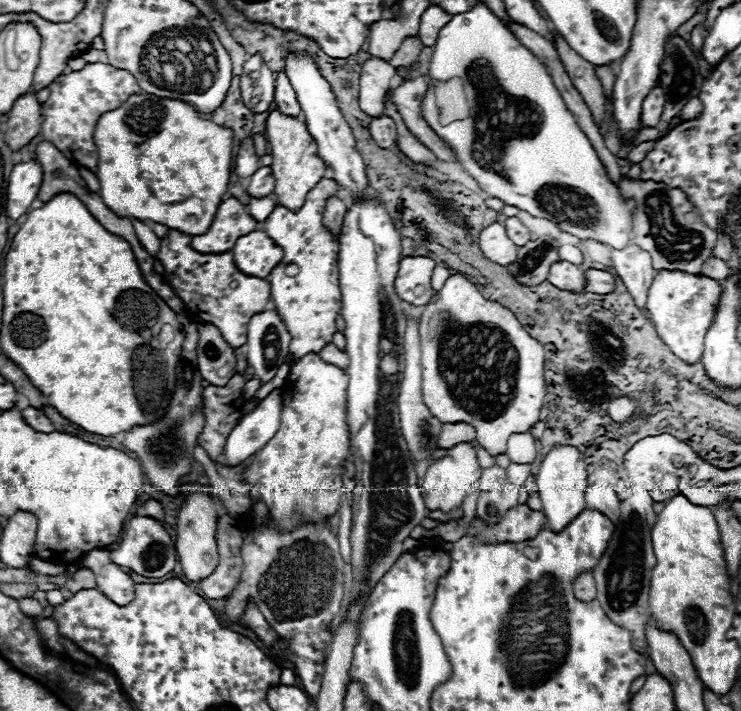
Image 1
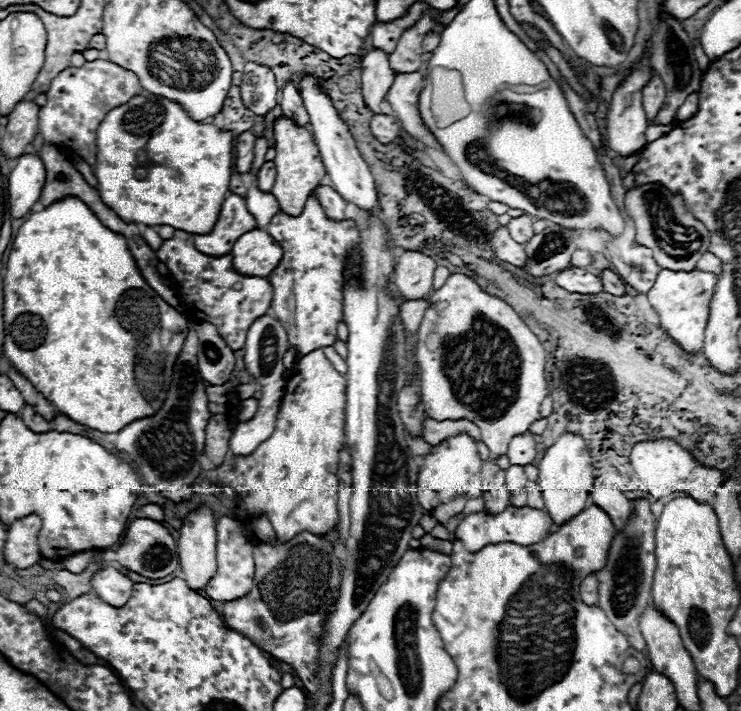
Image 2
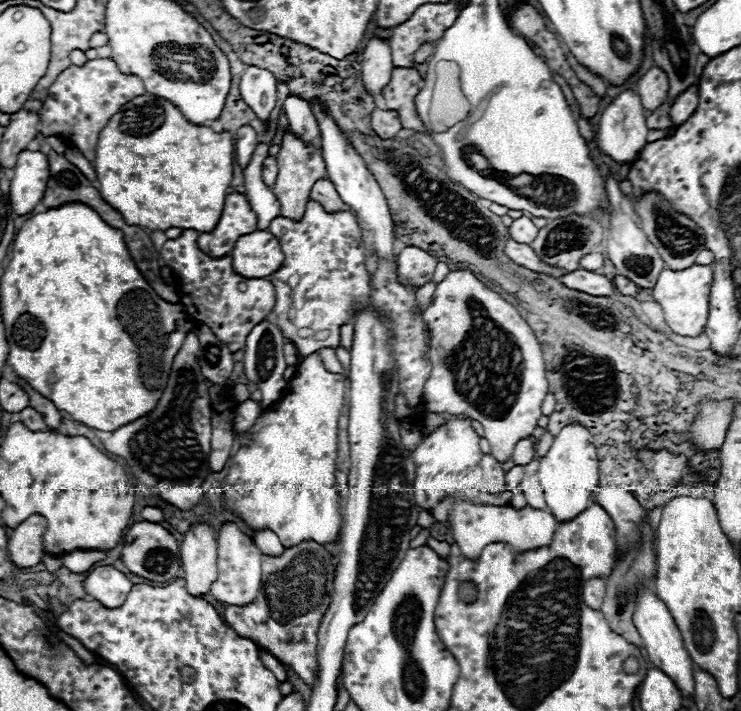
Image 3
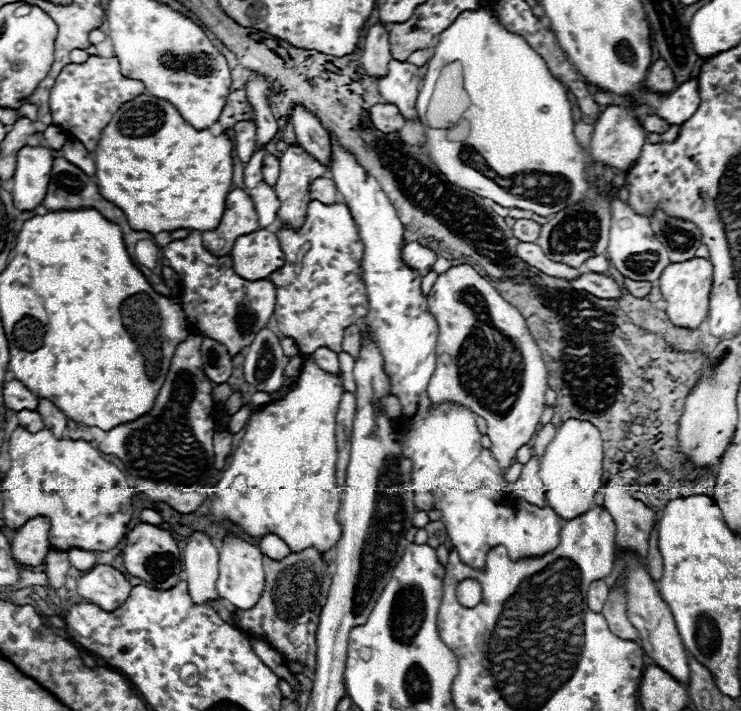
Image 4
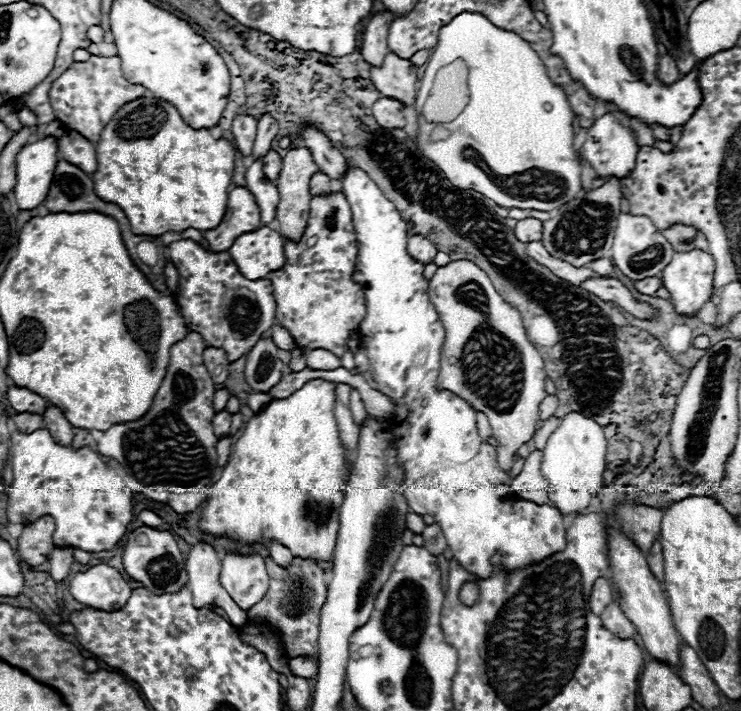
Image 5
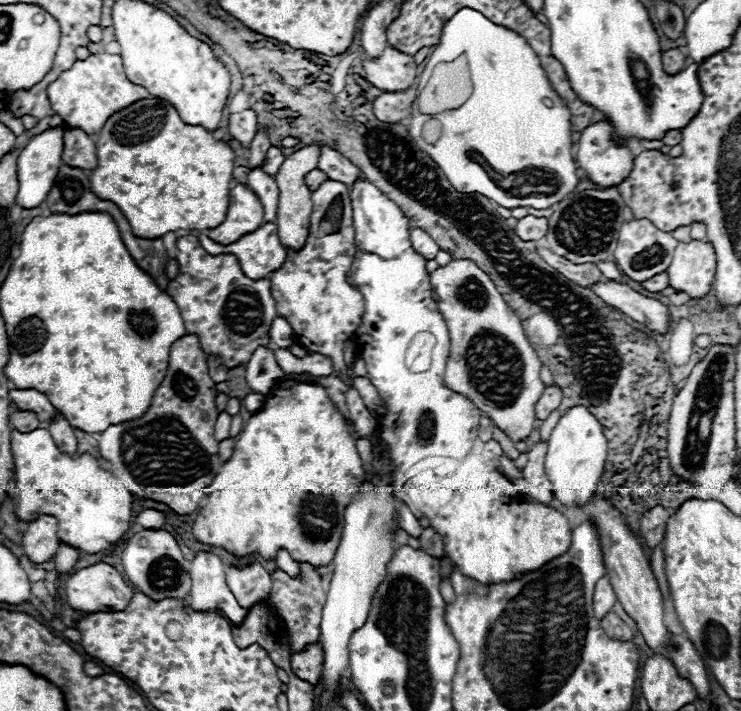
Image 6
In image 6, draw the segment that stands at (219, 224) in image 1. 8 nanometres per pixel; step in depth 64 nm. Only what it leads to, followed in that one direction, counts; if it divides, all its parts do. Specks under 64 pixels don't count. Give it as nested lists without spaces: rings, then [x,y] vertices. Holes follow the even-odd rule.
[[[236,184],[230,190],[230,208],[226,220],[220,226],[208,230],[208,236],[218,244],[228,246],[262,224],[264,208],[260,200],[256,198],[256,194],[252,194],[252,190],[248,190],[246,184]]]

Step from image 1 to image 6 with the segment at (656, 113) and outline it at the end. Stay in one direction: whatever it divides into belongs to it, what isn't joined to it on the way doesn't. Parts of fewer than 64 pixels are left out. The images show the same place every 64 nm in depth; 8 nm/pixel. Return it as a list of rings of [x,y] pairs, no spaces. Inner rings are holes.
[[[670,48],[662,54],[662,64],[668,74],[676,74],[682,68],[686,68],[688,64],[692,64],[692,60],[688,60],[688,56],[684,56],[680,48]]]

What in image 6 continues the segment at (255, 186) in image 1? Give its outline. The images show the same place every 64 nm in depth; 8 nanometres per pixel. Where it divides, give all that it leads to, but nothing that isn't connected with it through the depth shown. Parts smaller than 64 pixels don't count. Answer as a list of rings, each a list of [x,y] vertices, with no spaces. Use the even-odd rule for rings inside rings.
[[[270,146],[270,150],[266,152],[266,160],[264,160],[262,170],[264,170],[266,174],[274,176],[274,174],[278,172],[278,168],[282,166],[284,158],[286,158],[286,156],[282,154],[282,148],[278,148],[278,146]]]

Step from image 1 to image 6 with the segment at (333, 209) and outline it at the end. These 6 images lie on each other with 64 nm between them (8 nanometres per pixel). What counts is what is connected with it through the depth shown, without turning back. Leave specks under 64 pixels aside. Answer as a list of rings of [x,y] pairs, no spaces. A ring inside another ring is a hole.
[[[318,168],[312,170],[312,172],[308,172],[306,178],[304,178],[304,182],[306,182],[306,186],[308,186],[310,190],[316,190],[324,180],[326,180],[326,174],[324,174],[322,170],[318,170]]]

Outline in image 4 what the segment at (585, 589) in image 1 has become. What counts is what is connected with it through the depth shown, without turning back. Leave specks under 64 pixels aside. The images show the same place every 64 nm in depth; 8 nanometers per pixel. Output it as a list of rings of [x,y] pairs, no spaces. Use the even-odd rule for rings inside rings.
[[[596,580],[590,584],[590,590],[588,590],[588,606],[592,612],[600,612],[606,598],[610,594],[610,588],[606,586],[604,580]]]

